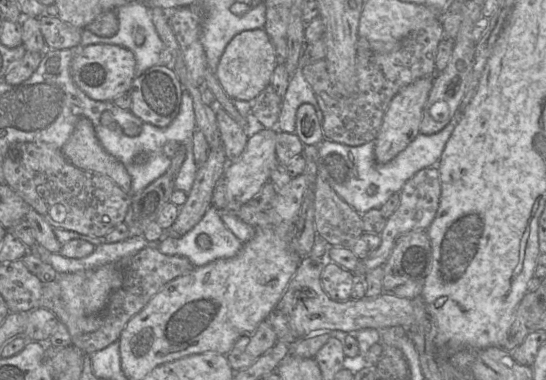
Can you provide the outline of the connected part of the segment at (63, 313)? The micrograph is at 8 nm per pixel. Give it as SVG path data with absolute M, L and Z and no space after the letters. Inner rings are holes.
M145 247L123 265L122 286L112 293L104 313L89 317L78 317L70 314L62 298L60 285L56 280L43 283L39 307L51 310L59 321L67 327L72 345L85 355L90 355L119 340L128 321L139 313L164 285L191 272L194 268L194 265L186 257L169 256L161 253L158 249Z

